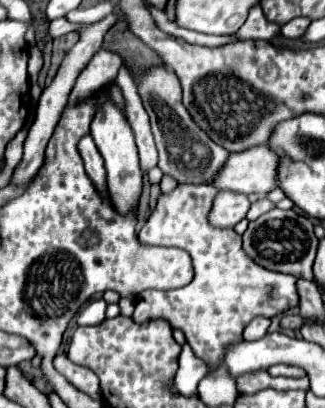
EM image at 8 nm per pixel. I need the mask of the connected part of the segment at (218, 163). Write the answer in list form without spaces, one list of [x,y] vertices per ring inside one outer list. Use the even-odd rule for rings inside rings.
[[[152,66],[150,70],[146,70],[146,74],[136,78],[136,86],[144,108],[152,120],[152,132],[160,152],[158,168],[162,170],[162,174],[172,176],[180,184],[210,184],[228,162],[230,152],[214,144],[190,120],[190,114],[186,112],[186,108],[182,108],[182,90],[174,72],[162,66]]]

